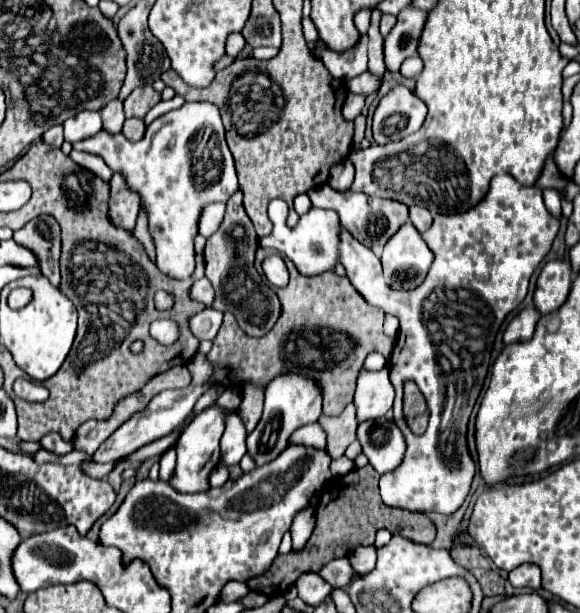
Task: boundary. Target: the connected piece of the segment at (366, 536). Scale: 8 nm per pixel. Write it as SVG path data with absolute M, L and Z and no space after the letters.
M368 464L364 468L354 468L344 476L332 478L332 482L328 480L320 494L318 520L316 520L314 534L308 540L308 546L302 552L290 552L286 556L276 556L272 566L264 574L248 580L250 590L262 592L266 596L282 596L284 590L288 590L298 580L300 574L320 572L320 568L326 562L348 556L356 546L372 546L374 536L380 528L388 528L392 534L396 532L414 542L432 544L432 540L436 538L436 528L428 520L428 516L384 506L378 494L378 478L380 474L376 474L376 470Z

